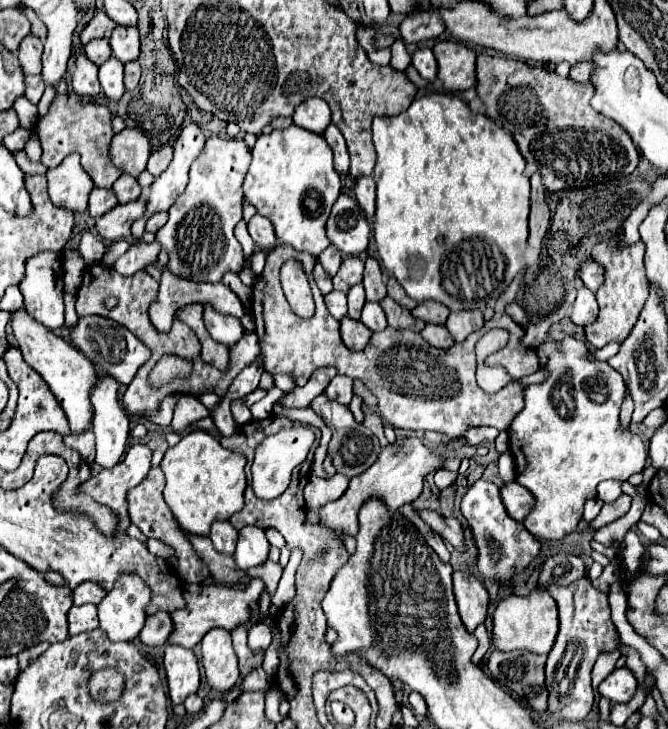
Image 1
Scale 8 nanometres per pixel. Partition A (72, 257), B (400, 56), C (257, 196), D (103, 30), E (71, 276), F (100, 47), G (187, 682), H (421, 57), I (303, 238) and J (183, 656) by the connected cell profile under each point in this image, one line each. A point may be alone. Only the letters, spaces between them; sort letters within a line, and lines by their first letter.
A E
B
C I
D
F
G J
H

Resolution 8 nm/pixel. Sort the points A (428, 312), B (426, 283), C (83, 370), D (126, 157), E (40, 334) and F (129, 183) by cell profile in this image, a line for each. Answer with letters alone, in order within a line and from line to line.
A
B
C E
D
F

